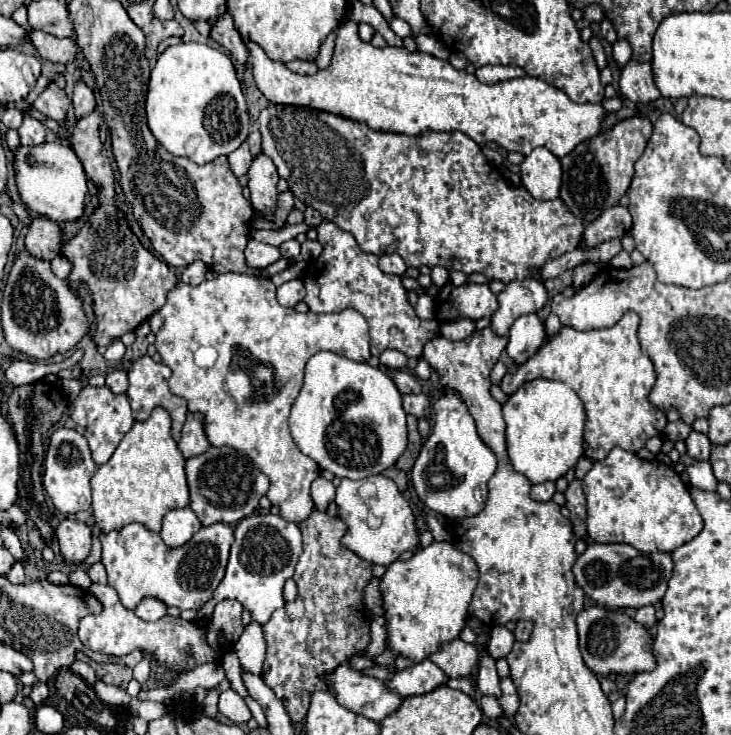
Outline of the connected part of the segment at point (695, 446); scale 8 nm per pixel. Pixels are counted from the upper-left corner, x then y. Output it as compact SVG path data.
M691 431L691 435L685 439L687 443L687 453L697 459L697 461L703 461L703 459L709 459L709 453L711 453L711 443L707 439L705 433L697 433L697 431Z

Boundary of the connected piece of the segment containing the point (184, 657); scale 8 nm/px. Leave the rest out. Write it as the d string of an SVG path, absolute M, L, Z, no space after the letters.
M93 583L89 587L89 593L101 601L103 611L99 615L87 615L79 621L79 639L85 647L107 655L117 655L117 657L127 655L135 649L147 651L153 655L153 659L159 665L175 673L187 673L203 663L221 663L225 653L241 637L241 631L243 631L243 623L241 623L243 605L231 599L219 601L215 605L211 619L205 625L199 625L195 621L185 621L181 617L169 617L169 615L161 617L155 623L147 623L143 619L137 619L133 611L121 605L119 595L111 585Z

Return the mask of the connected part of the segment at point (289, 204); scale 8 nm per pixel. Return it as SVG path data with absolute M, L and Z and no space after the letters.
M285 191L285 193L279 193L279 201L277 201L277 223L285 223L287 215L293 211L293 193L291 191Z

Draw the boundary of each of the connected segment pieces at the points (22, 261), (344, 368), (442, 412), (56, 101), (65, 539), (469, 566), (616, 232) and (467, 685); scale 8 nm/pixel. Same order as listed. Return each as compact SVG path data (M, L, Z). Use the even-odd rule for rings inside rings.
M27 249L15 257L7 285L1 297L1 325L7 343L33 359L49 359L57 353L67 353L89 333L85 305L67 279L59 279L51 271L49 261L35 259Z
M321 351L307 361L305 381L291 407L289 427L301 453L311 457L321 469L331 471L341 479L365 479L379 475L381 471L393 467L407 447L407 425L405 411L401 407L401 393L389 375L369 363L357 363L331 351Z
M457 393L445 395L433 405L433 429L411 469L411 483L419 501L445 519L475 517L487 503L487 481L493 477L495 453L477 435L473 417Z
M49 85L33 103L35 109L39 109L45 117L57 121L59 125L67 119L67 109L69 109L71 101L67 97L67 93L63 89L59 89L57 85Z
M63 519L55 533L61 555L71 563L81 565L91 553L91 529L77 519Z
M433 541L431 545L415 551L409 561L395 561L387 567L387 573L381 579L383 605L387 617L387 633L389 633L389 649L401 653L411 661L423 661L429 653L437 651L441 643L453 641L459 637L461 629L467 621L467 607L473 597L479 573L477 565L469 555L457 551L449 541Z
M613 205L605 209L593 223L585 227L583 241L587 247L595 247L597 243L623 237L631 231L631 213L623 205Z
M466 678L448 679L446 685L453 689L461 690L472 697L475 696L475 690L473 686Z

